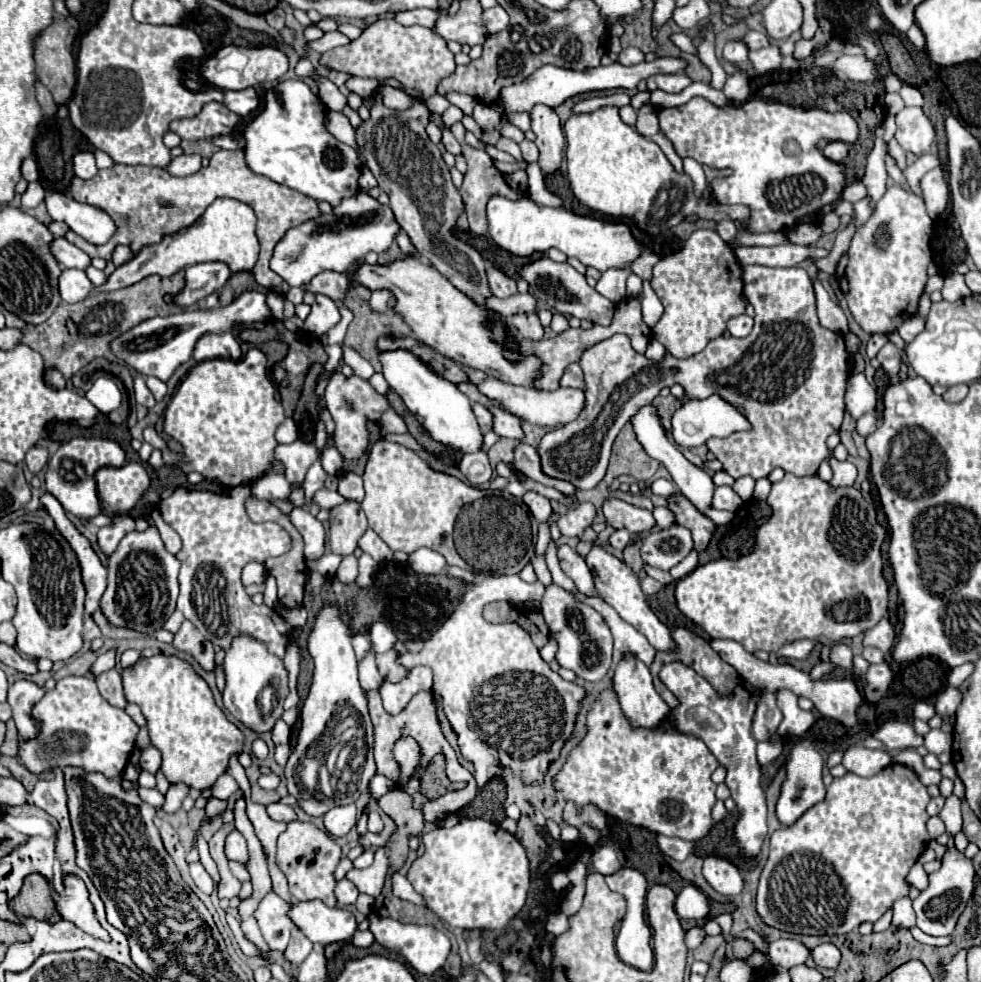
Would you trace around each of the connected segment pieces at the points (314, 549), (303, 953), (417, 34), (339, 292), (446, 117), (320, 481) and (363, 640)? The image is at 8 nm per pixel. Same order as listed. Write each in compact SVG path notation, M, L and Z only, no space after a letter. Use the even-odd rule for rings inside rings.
M295 508L289 514L305 540L305 560L319 560L325 554L325 528L323 524L303 508Z
M295 926L293 928L293 932L291 932L291 942L289 942L289 946L287 946L287 950L285 950L285 958L291 962L291 964L295 964L295 966L299 966L305 958L307 958L307 954L313 950L313 944L307 940L307 936Z
M391 18L373 22L357 40L351 42L351 46L341 46L325 52L321 64L331 70L349 72L351 76L361 78L397 78L405 88L421 90L427 98L437 92L439 80L455 70L455 56L447 48L447 42L431 28L401 26Z
M319 274L319 278L315 278L315 282L311 282L309 290L325 294L337 302L337 300L345 298L347 280L349 280L349 274Z
M449 106L443 114L441 114L441 120L445 124L445 128L451 128L455 122L461 122L463 118L463 112L457 108L457 106Z
M320 456L317 462L307 470L307 476L305 476L305 480L303 480L303 490L305 490L305 502L307 502L307 504L311 504L313 494L323 488L325 478L327 478L327 472L323 470Z
M353 634L351 636L351 644L355 648L355 654L357 654L357 660L361 660L369 648L369 638L365 634Z

